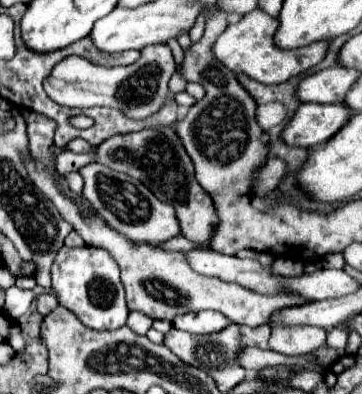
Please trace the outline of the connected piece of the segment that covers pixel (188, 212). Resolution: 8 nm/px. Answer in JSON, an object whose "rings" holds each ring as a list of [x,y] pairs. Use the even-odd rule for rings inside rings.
{"rings":[[[159,126],[159,128],[145,128],[141,132],[129,132],[129,134],[117,134],[107,138],[97,152],[91,150],[89,154],[75,154],[75,152],[61,152],[55,158],[55,168],[59,174],[69,174],[73,170],[79,170],[81,166],[89,162],[101,162],[103,166],[125,172],[137,180],[141,180],[161,202],[169,202],[175,208],[181,232],[187,240],[193,240],[195,244],[203,244],[211,238],[213,226],[217,226],[217,216],[213,202],[209,194],[197,184],[195,180],[195,168],[181,146],[181,138],[173,130],[173,126]]]}

